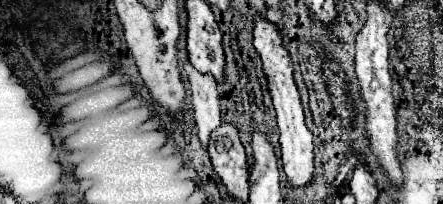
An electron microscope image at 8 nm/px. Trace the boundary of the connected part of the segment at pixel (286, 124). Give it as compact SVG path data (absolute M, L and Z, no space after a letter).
M265 18L255 20L253 36L255 36L255 48L257 48L257 52L261 54L261 60L263 60L263 70L267 74L271 98L273 98L273 104L275 104L275 110L277 110L283 170L285 170L287 180L293 188L303 188L315 176L315 154L313 154L313 134L307 130L307 126L303 122L303 108L301 108L301 102L299 102L297 86L293 82L291 58L289 58L285 42L281 38L281 32L277 30L277 26L269 24Z

